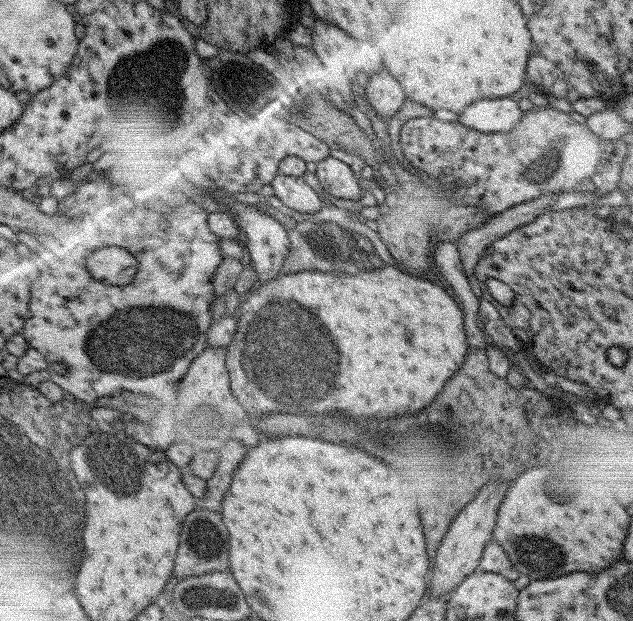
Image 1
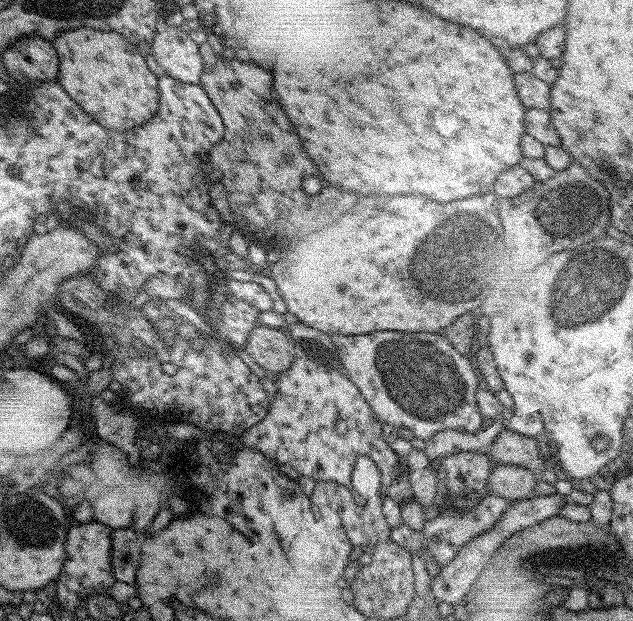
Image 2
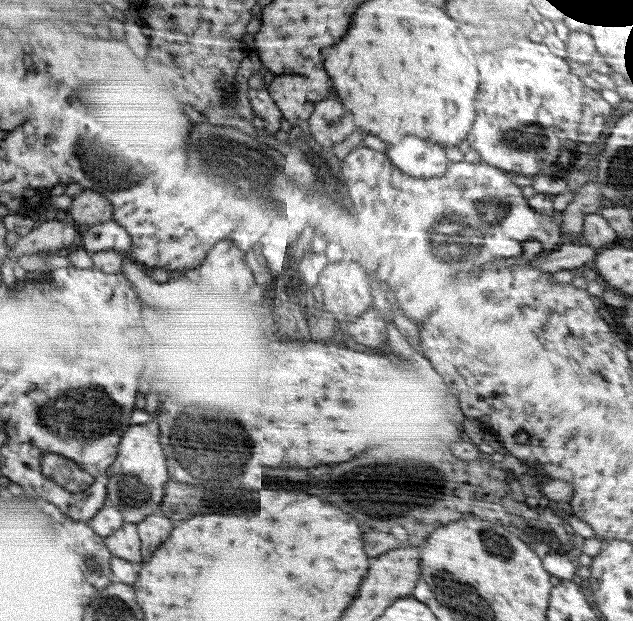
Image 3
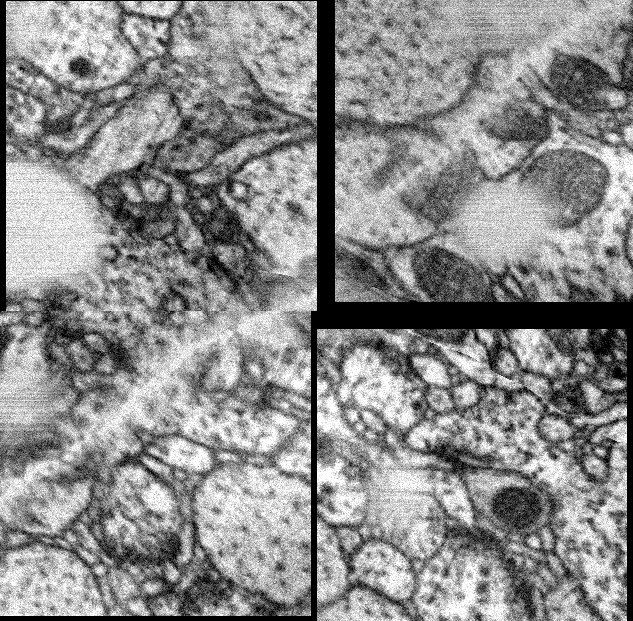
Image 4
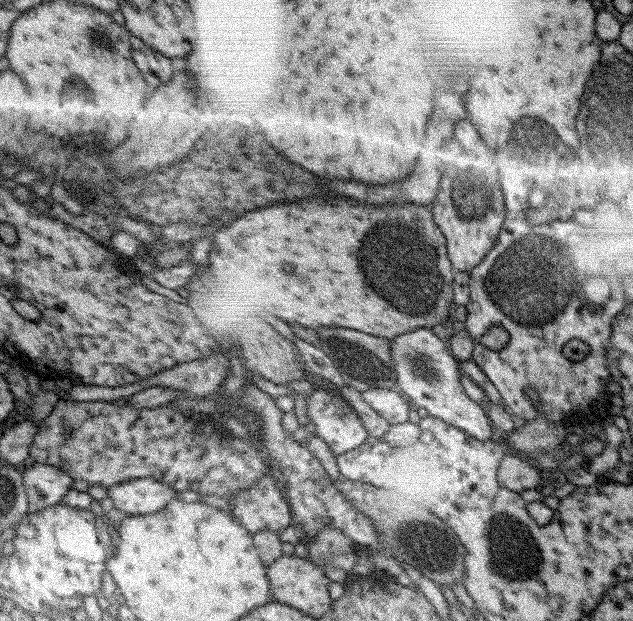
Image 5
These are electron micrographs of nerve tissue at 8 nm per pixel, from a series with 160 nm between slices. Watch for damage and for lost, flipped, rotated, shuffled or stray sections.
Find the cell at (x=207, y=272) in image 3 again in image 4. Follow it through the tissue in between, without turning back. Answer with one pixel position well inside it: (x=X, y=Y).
(x=433, y=372)

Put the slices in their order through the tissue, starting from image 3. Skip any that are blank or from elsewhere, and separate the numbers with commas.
3, 1, 5, 4, 2

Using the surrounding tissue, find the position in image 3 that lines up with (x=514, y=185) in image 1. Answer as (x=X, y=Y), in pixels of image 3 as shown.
(x=445, y=250)

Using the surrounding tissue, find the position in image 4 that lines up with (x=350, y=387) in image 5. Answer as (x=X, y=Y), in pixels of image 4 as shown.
(x=395, y=352)

